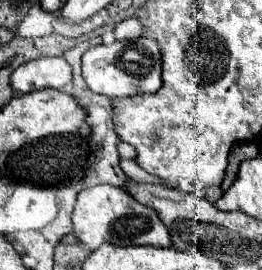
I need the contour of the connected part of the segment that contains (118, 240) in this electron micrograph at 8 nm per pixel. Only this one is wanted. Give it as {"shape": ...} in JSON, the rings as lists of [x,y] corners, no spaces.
{"shape":[[[100,184],[92,188],[84,188],[78,194],[74,214],[74,236],[80,240],[80,244],[86,244],[90,250],[96,250],[104,242],[112,242],[118,246],[170,246],[170,230],[162,224],[158,212],[154,208],[140,204],[124,186],[110,186]]]}

